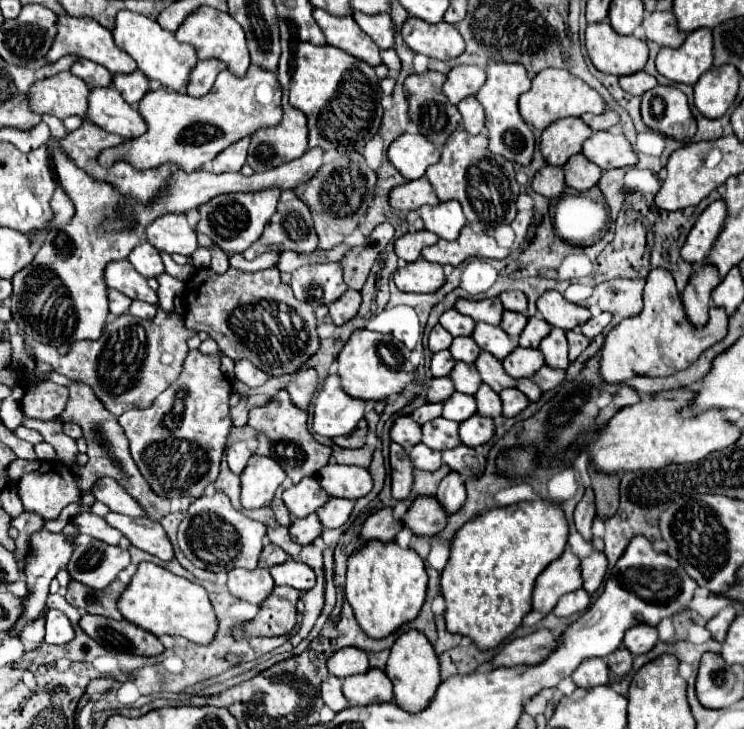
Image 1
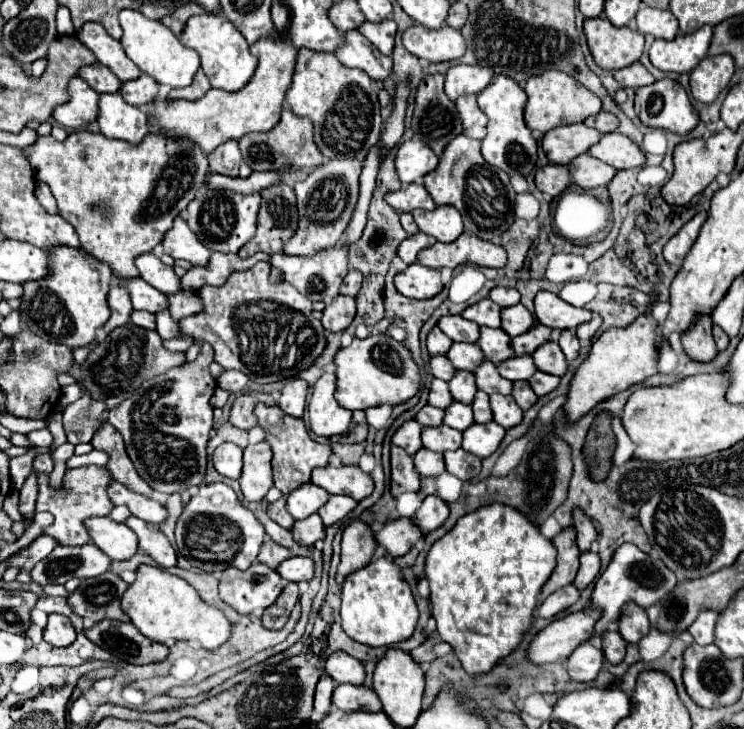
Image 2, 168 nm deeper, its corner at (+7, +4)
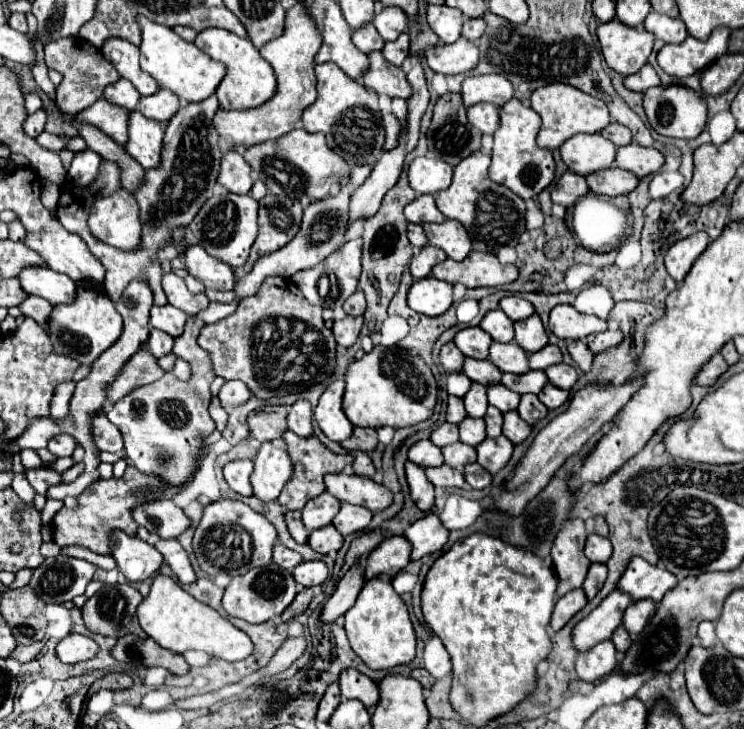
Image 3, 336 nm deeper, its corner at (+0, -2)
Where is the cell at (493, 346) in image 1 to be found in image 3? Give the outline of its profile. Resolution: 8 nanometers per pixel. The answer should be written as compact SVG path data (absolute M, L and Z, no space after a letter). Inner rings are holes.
M493 342L491 348L489 348L489 360L491 360L501 372L513 372L513 374L529 372L527 352L521 350L517 342L509 342L509 344Z

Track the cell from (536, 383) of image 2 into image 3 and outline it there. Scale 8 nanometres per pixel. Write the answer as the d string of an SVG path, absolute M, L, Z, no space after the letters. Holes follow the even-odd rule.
M547 384L547 386L539 392L539 400L541 400L549 410L559 408L561 404L565 404L567 398L569 398L569 392L565 392L565 390L561 390L561 388L555 388L553 384Z

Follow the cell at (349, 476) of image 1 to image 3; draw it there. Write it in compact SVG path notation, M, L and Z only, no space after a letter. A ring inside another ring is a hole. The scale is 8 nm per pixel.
M329 474L325 476L325 490L341 502L359 504L371 512L385 510L393 502L393 494L383 484L357 474Z

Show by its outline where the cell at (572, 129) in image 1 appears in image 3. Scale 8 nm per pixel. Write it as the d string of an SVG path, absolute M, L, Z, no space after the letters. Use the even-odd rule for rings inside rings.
M577 134L569 138L559 152L571 172L585 176L589 172L609 168L615 160L617 146L601 134Z

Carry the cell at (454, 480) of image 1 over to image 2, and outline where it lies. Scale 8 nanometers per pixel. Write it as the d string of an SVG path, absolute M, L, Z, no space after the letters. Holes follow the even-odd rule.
M428 496L428 498L424 498L418 512L412 516L412 522L426 536L426 534L430 534L432 530L436 530L444 524L444 520L448 518L448 512L450 512L450 508L448 508L446 502L442 502L436 496Z

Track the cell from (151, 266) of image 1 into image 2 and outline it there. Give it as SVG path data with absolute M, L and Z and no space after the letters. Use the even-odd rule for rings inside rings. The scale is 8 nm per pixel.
M154 254L138 256L136 266L140 270L142 280L146 280L156 290L160 290L164 294L178 294L178 292L182 292L182 284L180 284L180 278L176 276L174 268L166 266L158 256L154 256Z

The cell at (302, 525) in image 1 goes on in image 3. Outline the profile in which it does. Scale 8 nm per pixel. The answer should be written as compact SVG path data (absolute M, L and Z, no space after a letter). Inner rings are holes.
M325 526L325 528L319 528L319 530L313 530L309 534L309 540L307 544L317 550L319 554L329 554L329 552L337 552L343 544L343 536L335 530L335 526Z

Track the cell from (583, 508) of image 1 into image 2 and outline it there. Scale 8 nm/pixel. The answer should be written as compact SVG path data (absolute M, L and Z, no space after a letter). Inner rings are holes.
M574 512L574 528L578 532L578 548L582 552L590 550L590 544L598 538L598 532L596 532L594 524L590 522L590 518L582 512Z

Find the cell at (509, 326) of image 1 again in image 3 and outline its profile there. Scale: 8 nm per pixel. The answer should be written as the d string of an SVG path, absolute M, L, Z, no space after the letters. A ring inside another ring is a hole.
M533 314L525 320L517 320L513 326L515 326L515 342L525 352L537 352L549 342L547 334L545 334L545 328L543 328L537 314Z

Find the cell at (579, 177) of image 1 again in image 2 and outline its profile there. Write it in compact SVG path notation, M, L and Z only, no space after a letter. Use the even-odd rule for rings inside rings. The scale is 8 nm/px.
M588 152L574 158L574 162L568 164L568 170L572 174L572 182L580 186L582 190L606 186L616 174L616 168L600 162L598 158L590 156Z

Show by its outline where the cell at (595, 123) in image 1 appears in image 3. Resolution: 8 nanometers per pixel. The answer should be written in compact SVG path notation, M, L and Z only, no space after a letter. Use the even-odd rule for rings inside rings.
M611 122L607 128L603 128L601 136L605 136L607 140L611 140L617 146L625 146L625 144L631 142L631 130L621 126L621 124L617 124L617 122Z

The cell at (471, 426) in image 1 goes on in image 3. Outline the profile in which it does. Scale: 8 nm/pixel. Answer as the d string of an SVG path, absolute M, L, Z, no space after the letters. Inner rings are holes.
M503 434L497 438L485 438L477 446L477 462L483 468L487 468L487 472L497 474L511 458L511 452L513 452L513 444Z

